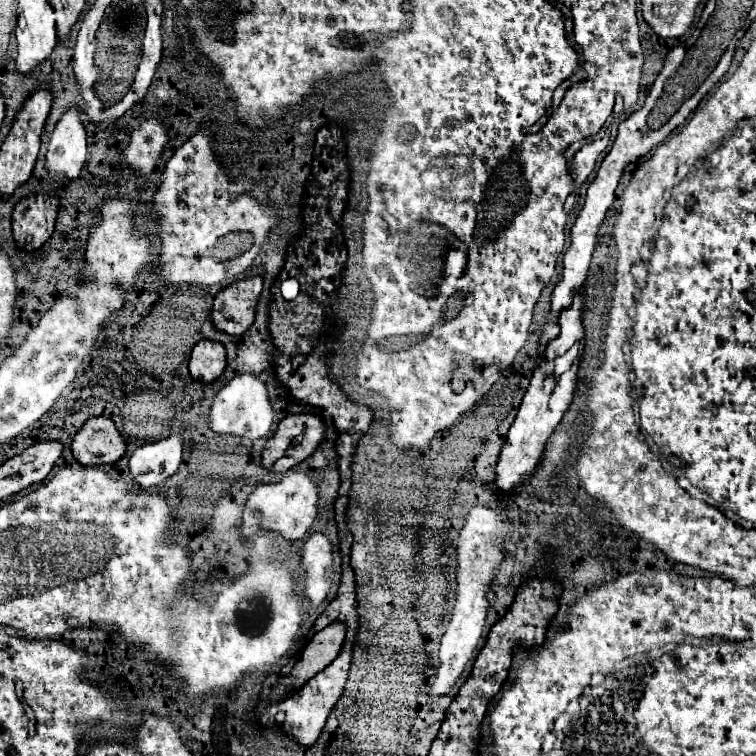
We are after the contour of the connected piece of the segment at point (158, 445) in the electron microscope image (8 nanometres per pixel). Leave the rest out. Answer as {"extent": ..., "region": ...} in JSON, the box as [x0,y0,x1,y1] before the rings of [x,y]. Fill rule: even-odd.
{"extent":[128,433,182,491],"region":[[[174,433],[170,439],[146,443],[136,449],[128,459],[132,481],[144,491],[160,485],[166,477],[174,475],[182,463],[182,433]]]}

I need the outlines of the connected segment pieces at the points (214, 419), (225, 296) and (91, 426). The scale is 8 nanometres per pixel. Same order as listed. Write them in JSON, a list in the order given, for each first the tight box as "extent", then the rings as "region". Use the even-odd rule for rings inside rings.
[{"extent":[208,375,274,439],"region":[[[236,375],[214,397],[208,415],[208,429],[216,435],[236,435],[244,439],[262,439],[268,435],[274,419],[274,411],[266,393],[266,385],[256,375]]]},{"extent":[212,277,262,335],"region":[[[246,277],[216,293],[212,325],[228,335],[242,335],[254,321],[254,309],[262,291],[262,277]]]},{"extent":[70,417,126,467],"region":[[[92,417],[76,433],[70,449],[84,467],[114,465],[126,453],[126,441],[110,419]]]}]

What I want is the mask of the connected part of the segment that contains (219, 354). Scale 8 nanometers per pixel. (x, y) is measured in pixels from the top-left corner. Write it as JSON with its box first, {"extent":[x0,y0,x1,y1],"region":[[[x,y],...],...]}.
{"extent":[190,341,226,383],"region":[[[200,341],[190,355],[190,375],[194,381],[212,383],[222,375],[226,367],[226,351],[220,343],[214,341]]]}

